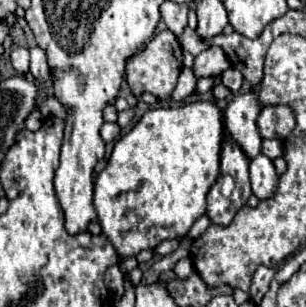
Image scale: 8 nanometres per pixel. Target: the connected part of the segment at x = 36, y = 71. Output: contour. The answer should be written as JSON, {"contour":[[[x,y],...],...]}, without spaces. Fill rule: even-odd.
{"contour":[[[40,47],[30,49],[30,73],[40,83],[44,83],[48,79],[48,75],[50,75],[50,67],[46,63],[46,53]]]}

